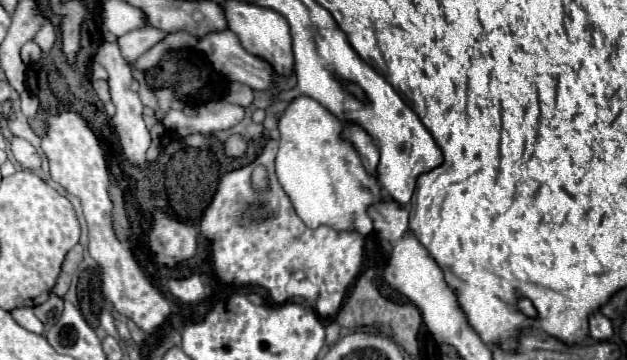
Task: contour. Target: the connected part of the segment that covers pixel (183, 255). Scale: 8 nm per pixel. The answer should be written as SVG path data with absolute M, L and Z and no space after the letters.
M155 211L155 223L147 239L155 261L173 267L175 263L189 259L195 253L197 229L193 225L179 223L161 211Z

